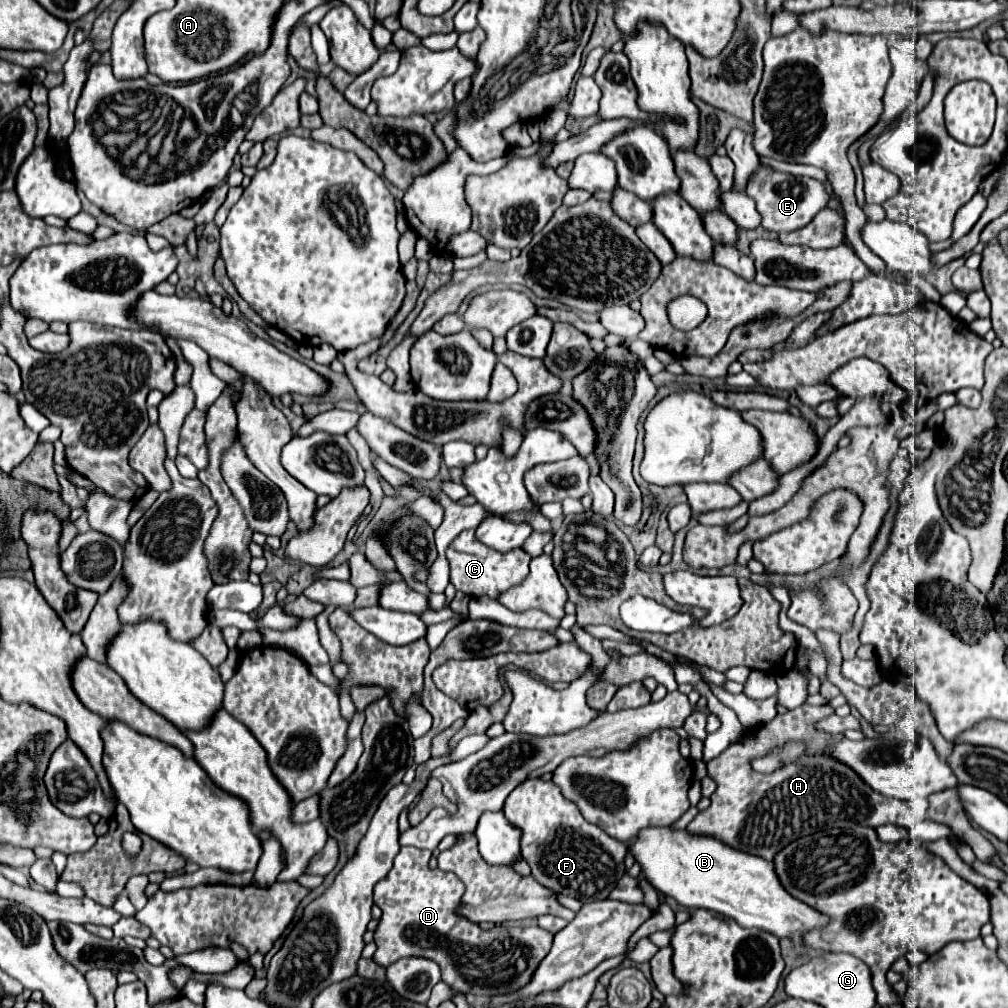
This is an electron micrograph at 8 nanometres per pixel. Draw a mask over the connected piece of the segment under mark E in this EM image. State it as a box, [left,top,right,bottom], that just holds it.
[747,166,829,232]

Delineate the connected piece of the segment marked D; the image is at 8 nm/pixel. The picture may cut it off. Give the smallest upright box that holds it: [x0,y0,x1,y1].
[361,846,553,998]

